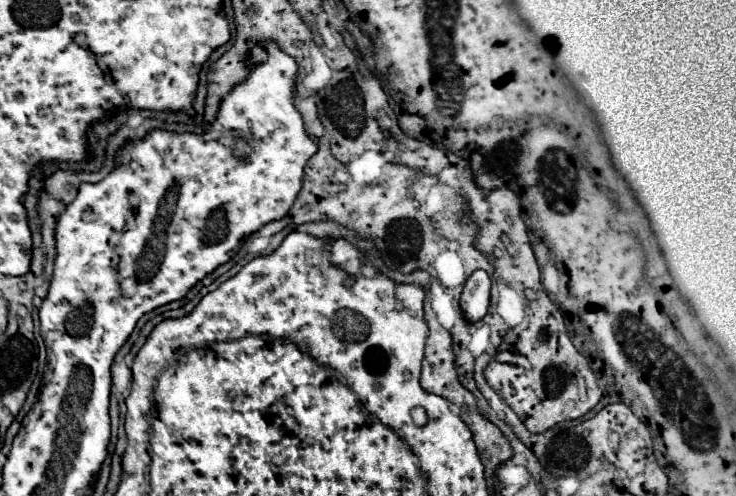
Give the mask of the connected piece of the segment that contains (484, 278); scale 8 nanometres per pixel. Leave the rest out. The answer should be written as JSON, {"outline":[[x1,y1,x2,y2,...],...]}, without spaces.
{"outline":[[481,270,473,272,467,278,463,292,461,292,461,298,459,298,459,304,461,304,461,310,469,322,477,322,487,314,489,288,491,288,489,276]]}

